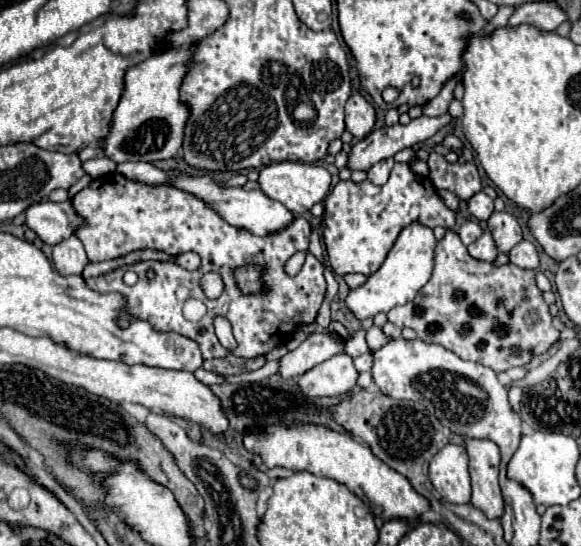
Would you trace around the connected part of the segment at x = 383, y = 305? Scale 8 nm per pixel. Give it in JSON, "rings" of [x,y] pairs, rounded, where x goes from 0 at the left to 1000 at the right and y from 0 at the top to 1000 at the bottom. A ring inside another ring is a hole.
{"rings":[[[713,405],[713,408],[699,412],[688,423],[688,430],[685,430],[678,452],[671,456],[664,478],[657,482],[657,489],[633,507],[633,515],[623,529],[616,526],[616,529],[602,533],[602,540],[596,544],[599,566],[616,584],[633,584],[633,581],[644,581],[654,570],[668,573],[675,562],[699,559],[702,551],[709,551],[716,544],[716,537],[744,507],[747,456],[750,456],[750,434],[747,434],[747,423],[740,416],[726,412],[723,405]]]}

